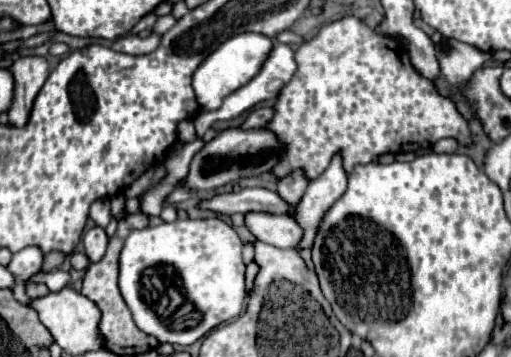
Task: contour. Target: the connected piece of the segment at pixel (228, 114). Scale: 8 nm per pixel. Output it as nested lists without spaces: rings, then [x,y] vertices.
[[[276,44],[268,56],[268,60],[264,62],[262,70],[258,72],[256,78],[252,78],[248,84],[244,84],[242,88],[238,88],[236,92],[232,92],[230,96],[224,98],[224,104],[218,108],[218,110],[212,110],[212,112],[200,112],[196,118],[194,118],[194,126],[196,126],[196,132],[198,136],[202,136],[214,122],[222,120],[222,122],[228,122],[228,120],[234,120],[238,116],[242,116],[244,112],[248,112],[250,108],[254,108],[258,102],[264,102],[264,100],[272,100],[280,94],[280,90],[290,82],[292,74],[296,70],[296,62],[294,62],[294,52],[286,46],[286,44]]]

